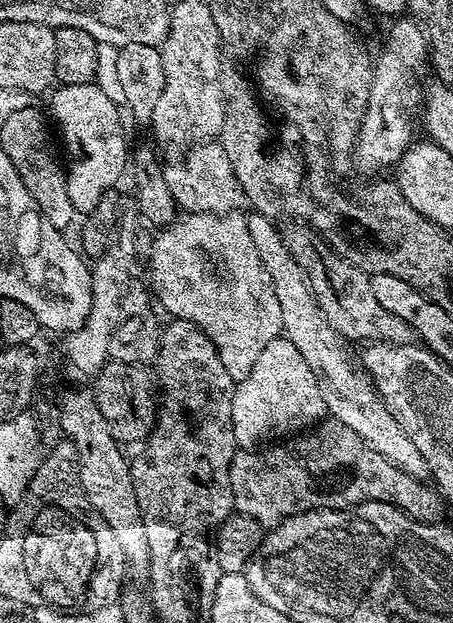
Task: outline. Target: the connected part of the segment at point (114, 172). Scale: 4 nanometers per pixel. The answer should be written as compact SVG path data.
M95 82L84 85L64 83L55 86L50 97L49 114L52 119L54 114L57 134L60 139L62 134L71 159L66 173L68 198L72 200L75 212L89 213L100 205L100 197L104 197L106 191L119 186L118 178L128 171L126 131L122 128L119 104L113 103Z

